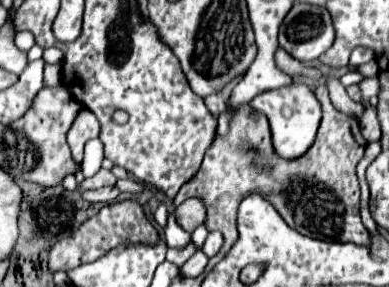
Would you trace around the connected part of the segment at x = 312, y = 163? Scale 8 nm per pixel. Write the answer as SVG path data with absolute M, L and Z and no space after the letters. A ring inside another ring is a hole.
M325 85L315 89L315 95L323 107L323 119L313 147L295 161L283 161L273 153L271 133L265 115L253 113L249 107L241 107L231 123L227 137L215 137L213 145L207 149L201 169L187 185L183 185L173 199L175 207L189 197L201 197L207 207L207 227L219 229L225 237L221 251L209 259L207 271L219 263L239 237L237 231L237 209L247 193L265 195L289 227L301 235L337 241L371 245L371 235L363 229L359 217L359 183L357 183L357 161L361 161L367 142L361 137L357 121L339 113L331 101ZM295 181L297 181L297 201L295 201Z

